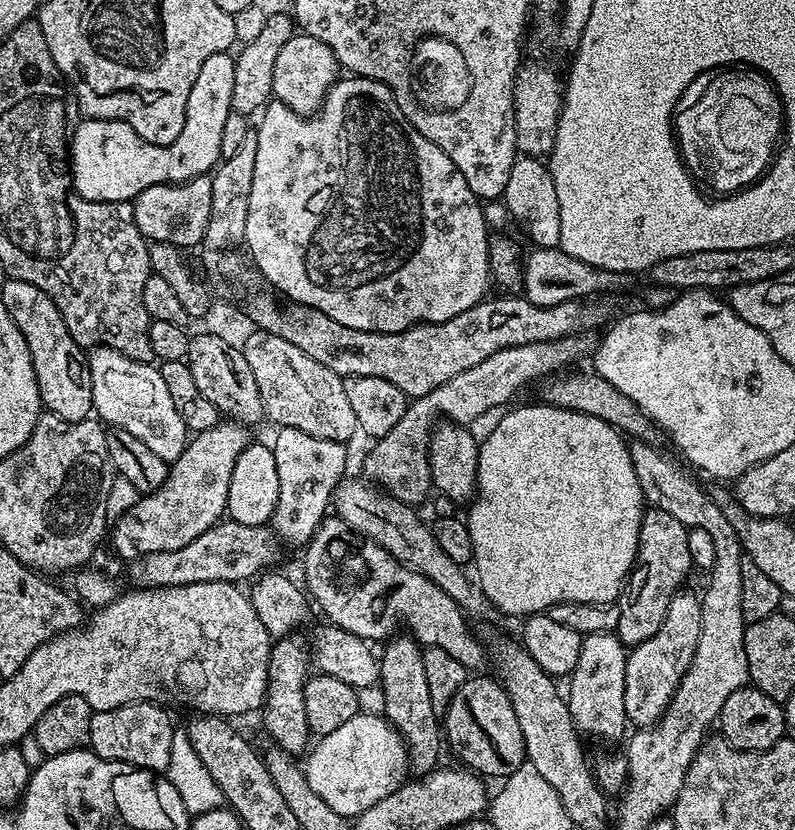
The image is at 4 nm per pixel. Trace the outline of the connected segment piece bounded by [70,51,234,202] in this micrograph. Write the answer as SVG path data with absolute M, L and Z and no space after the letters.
M231 51L210 54L194 82L194 90L190 90L188 99L188 117L182 126L182 134L169 144L151 144L138 135L130 125L121 120L90 120L81 119L75 125L70 136L70 167L72 170L72 187L83 200L98 202L118 202L136 199L136 196L146 186L159 184L182 184L195 176L211 173L221 159L222 125L226 123L229 112L232 111L232 66L234 56Z

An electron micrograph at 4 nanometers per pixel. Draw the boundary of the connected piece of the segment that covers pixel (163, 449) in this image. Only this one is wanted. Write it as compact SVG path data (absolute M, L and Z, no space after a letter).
M109 348L91 349L87 357L93 413L105 425L130 430L130 434L146 442L158 458L169 462L179 458L188 445L190 433L166 390L166 382L162 382L159 367L155 363L134 362L134 358L126 358L126 354Z

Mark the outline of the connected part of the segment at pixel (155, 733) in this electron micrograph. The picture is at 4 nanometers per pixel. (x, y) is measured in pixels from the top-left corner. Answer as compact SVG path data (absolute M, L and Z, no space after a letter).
M141 702L118 706L114 710L93 712L90 718L90 738L87 747L104 760L116 760L121 766L149 768L157 774L167 773L170 766L170 746L177 729L168 712L156 702Z

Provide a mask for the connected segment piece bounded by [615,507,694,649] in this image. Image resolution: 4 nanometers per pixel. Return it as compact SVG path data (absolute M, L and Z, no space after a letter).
M649 507L644 513L636 561L632 564L618 601L620 613L615 633L629 649L636 648L646 642L646 638L658 634L666 618L666 610L670 610L670 602L687 585L684 583L688 575L693 575L688 529L681 520L674 518L674 514L666 514L666 510L661 508Z

